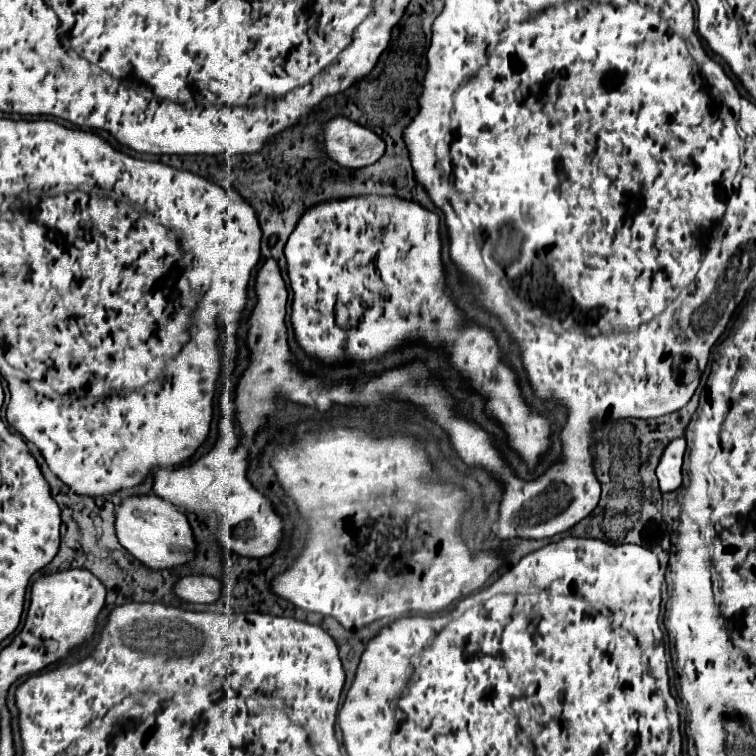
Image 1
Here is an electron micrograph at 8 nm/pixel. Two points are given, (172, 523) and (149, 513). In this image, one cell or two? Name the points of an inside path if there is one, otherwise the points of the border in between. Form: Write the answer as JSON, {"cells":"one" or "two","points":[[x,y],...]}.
{"cells":"one","points":[[154,519]]}

